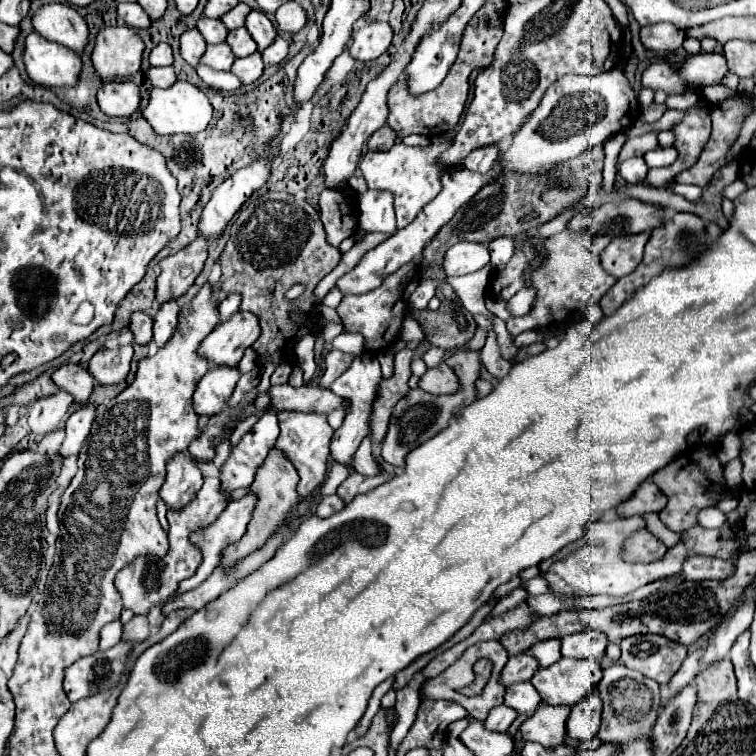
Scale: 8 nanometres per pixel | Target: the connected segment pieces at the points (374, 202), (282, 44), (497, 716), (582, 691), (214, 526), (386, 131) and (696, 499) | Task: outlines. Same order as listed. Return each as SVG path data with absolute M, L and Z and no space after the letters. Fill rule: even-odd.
M367 189L359 195L359 225L369 231L383 231L383 233L397 233L395 225L395 211L393 211L393 197L385 191Z
M275 37L275 41L273 41L267 49L261 51L261 59L263 59L265 67L271 67L271 65L279 65L279 63L283 63L283 61L287 59L287 49L289 49L287 41L281 39L281 37Z
M499 705L497 709L493 709L489 713L489 717L483 721L485 729L493 731L493 733L507 733L507 729L511 727L511 723L517 719L517 713L511 711L507 705Z
M559 659L557 663L553 663L551 667L539 669L531 683L537 689L537 693L541 695L541 701L547 705L577 705L583 697L587 697L591 693L591 689L601 681L601 667L595 661L589 659Z
M249 493L247 497L243 497L239 501L231 501L227 505L227 509L219 515L217 521L191 533L189 539L193 541L193 545L197 545L201 549L203 563L199 565L199 569L195 571L193 577L179 583L179 589L165 603L173 601L177 595L181 595L185 591L199 587L213 573L213 569L219 565L221 549L225 549L225 545L239 541L243 537L251 511L253 511L253 493Z
M383 125L381 129L377 129L369 141L367 141L367 147L373 149L373 151L381 151L381 149L391 149L393 143L395 143L395 133L393 129L389 129L389 125Z
M697 447L697 449L687 449L677 461L673 461L669 467L659 469L653 473L653 483L665 491L667 495L667 507L659 513L659 519L671 529L671 531L685 531L697 523L697 511L713 505L719 495L727 489L725 479L723 479L723 465L715 457L717 449L715 447ZM701 463L701 465L699 465Z

